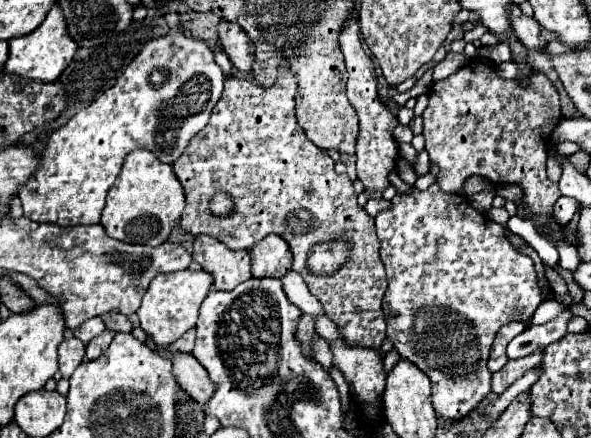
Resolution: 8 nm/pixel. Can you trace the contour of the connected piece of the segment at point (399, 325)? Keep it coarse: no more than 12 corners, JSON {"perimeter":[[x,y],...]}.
{"perimeter":[[468,197],[376,215],[386,335],[460,421],[534,263]]}

